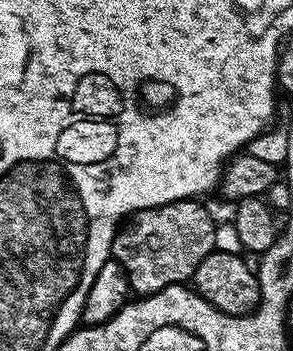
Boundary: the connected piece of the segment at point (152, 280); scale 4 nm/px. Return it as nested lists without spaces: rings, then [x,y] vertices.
[[[198,199],[173,201],[167,205],[157,205],[151,209],[139,209],[125,218],[124,224],[114,235],[110,256],[124,267],[126,278],[135,294],[155,293],[169,285],[189,282],[201,260],[216,249],[214,243],[214,217],[202,206]]]

